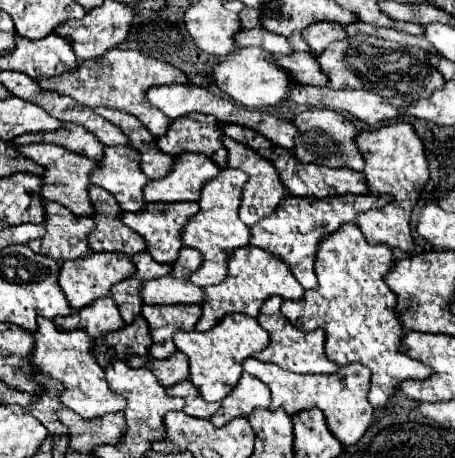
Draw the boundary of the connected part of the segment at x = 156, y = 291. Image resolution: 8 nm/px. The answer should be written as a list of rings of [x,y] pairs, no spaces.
[[[183,246],[171,274],[143,284],[145,304],[201,304],[203,290],[189,280],[189,274],[201,264],[201,254],[195,248]]]

